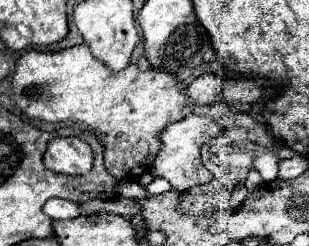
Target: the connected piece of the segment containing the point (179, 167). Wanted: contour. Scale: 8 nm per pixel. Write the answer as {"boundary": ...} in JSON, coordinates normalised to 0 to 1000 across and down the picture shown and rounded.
{"boundary":[[[615,467],[602,484],[583,484],[583,492],[531,516],[511,549],[518,557],[518,614],[498,638],[492,720],[537,728],[557,752],[557,776],[576,776],[576,785],[595,785],[634,752],[673,744],[680,728],[660,720],[667,679],[647,654],[647,598],[660,581],[673,581],[680,565],[693,565],[706,549],[706,533],[712,533],[712,516],[693,500],[693,484],[641,476],[641,467]]]}

